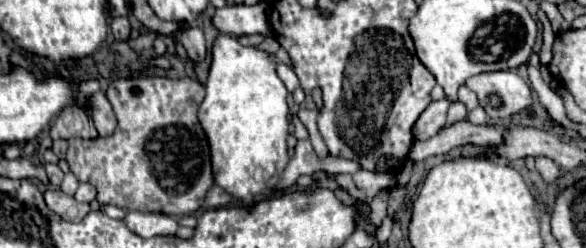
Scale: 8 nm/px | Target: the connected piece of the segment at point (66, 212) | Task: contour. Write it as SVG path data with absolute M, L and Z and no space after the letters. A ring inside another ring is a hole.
M46 190L44 200L48 208L64 220L82 220L90 212L90 204L80 204L74 196L64 194L62 190Z

